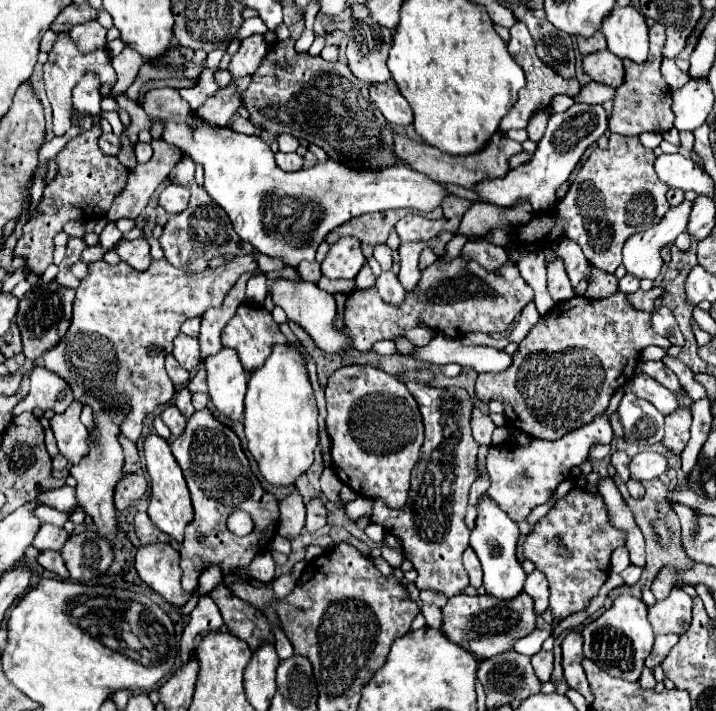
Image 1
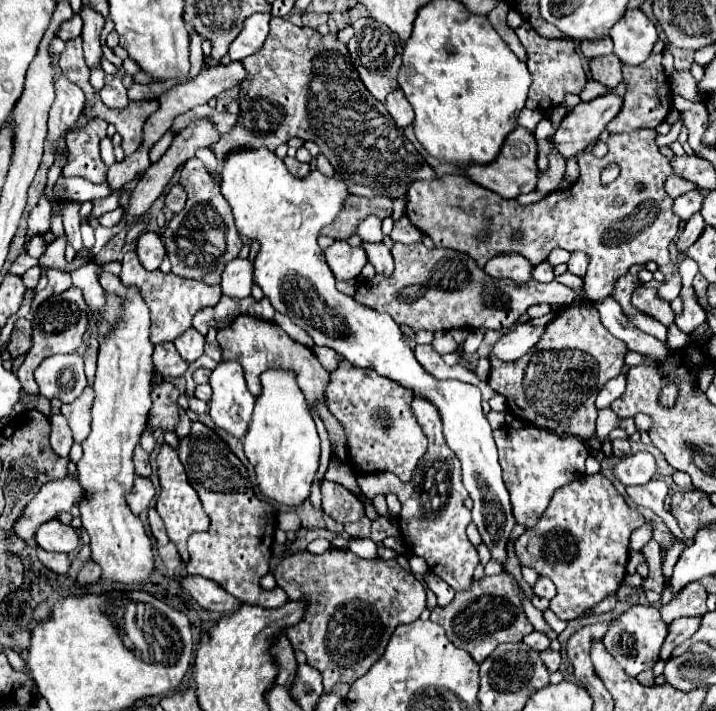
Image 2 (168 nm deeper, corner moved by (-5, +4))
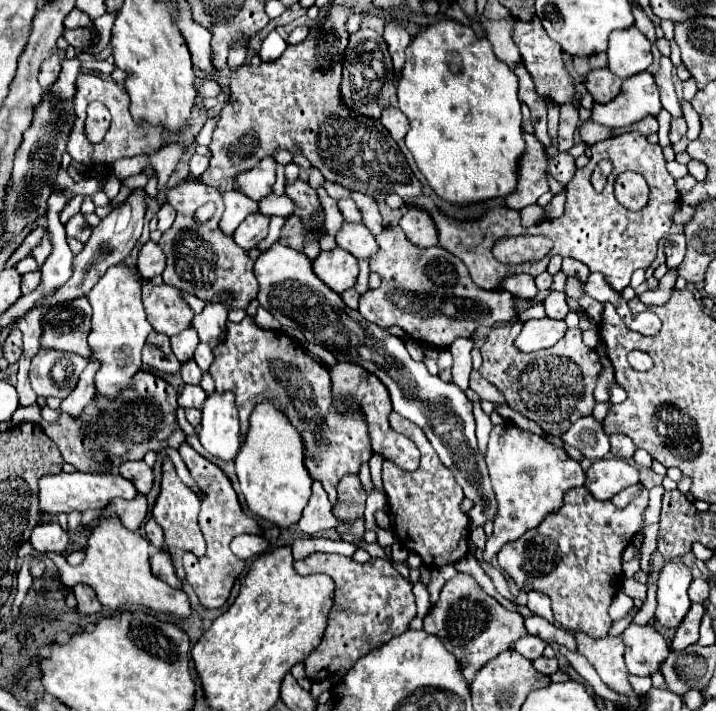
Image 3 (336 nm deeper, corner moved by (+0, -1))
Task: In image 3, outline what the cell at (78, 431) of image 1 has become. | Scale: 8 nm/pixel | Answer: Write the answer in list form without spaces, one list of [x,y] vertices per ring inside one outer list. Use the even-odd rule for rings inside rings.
[[[92,357],[92,359],[88,361],[88,367],[82,371],[78,385],[72,389],[72,393],[70,393],[66,399],[62,399],[60,411],[72,413],[74,417],[78,417],[78,413],[82,413],[82,409],[92,401],[92,397],[94,397],[94,393],[96,393],[94,375],[96,375],[98,369],[100,369],[100,361]]]

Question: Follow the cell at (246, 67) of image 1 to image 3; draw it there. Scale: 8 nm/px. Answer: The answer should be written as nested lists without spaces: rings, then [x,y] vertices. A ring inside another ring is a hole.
[[[196,79],[196,89],[198,89],[198,95],[204,99],[218,97],[220,93],[220,85],[214,79]]]

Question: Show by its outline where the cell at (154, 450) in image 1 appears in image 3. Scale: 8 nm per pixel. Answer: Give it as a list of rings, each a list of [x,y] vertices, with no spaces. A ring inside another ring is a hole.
[[[168,457],[162,463],[162,471],[164,471],[162,473],[162,491],[160,491],[160,497],[156,499],[156,505],[152,509],[152,517],[162,527],[162,531],[164,531],[164,543],[168,547],[168,553],[172,555],[172,563],[174,563],[176,575],[184,581],[186,579],[186,573],[182,569],[182,555],[190,551],[196,557],[202,557],[206,553],[204,537],[202,537],[202,531],[198,529],[200,499],[178,479],[176,469],[174,469],[174,465],[172,465],[172,461]]]

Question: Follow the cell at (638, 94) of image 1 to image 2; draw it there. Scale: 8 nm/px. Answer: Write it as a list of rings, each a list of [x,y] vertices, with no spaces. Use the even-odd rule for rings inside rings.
[[[659,38],[649,60],[645,60],[639,66],[623,66],[623,82],[627,86],[627,92],[623,96],[621,112],[607,126],[609,132],[613,132],[613,134],[633,132],[637,128],[655,128],[661,122],[665,122],[667,114],[673,108],[673,100],[671,100],[673,96],[671,96],[671,88],[669,88],[669,78],[663,70],[663,64],[661,64],[661,58],[663,58],[661,52],[663,52],[663,40]]]

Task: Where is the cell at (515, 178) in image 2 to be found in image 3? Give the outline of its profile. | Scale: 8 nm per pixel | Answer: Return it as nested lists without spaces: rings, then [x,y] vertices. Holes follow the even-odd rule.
[[[524,133],[524,141],[526,141],[526,153],[518,169],[518,189],[514,191],[514,195],[506,197],[508,207],[516,211],[534,205],[540,195],[550,191],[546,179],[548,177],[546,147],[536,139],[536,135],[530,133]]]

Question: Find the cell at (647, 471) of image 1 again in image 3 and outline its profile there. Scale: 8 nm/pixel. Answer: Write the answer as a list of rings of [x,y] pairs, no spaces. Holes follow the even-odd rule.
[[[608,457],[608,459],[592,461],[592,465],[586,469],[584,487],[590,491],[592,497],[600,501],[608,501],[620,489],[636,485],[638,481],[640,477],[638,477],[636,467],[632,467],[624,459]]]

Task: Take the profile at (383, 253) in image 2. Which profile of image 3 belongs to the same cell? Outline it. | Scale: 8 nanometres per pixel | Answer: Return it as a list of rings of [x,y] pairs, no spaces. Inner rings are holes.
[[[344,221],[338,235],[338,245],[346,251],[350,251],[356,259],[370,259],[370,253],[378,247],[374,235],[366,229],[362,223],[348,223]]]

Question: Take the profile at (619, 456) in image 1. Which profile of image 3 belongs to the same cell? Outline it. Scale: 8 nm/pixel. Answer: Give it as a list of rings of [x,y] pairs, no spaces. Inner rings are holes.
[[[612,433],[610,435],[610,443],[612,443],[612,449],[610,453],[614,457],[620,457],[620,459],[632,459],[634,451],[636,451],[636,445],[632,443],[632,439],[628,435],[622,435],[622,433]]]

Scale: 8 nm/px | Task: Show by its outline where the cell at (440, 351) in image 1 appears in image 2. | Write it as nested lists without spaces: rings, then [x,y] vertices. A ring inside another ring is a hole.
[[[519,324],[513,332],[503,334],[493,346],[491,352],[495,354],[495,358],[503,360],[503,362],[513,362],[517,360],[517,352],[521,352],[521,356],[533,348],[539,340],[539,336],[543,334],[543,328],[533,328],[529,324]]]

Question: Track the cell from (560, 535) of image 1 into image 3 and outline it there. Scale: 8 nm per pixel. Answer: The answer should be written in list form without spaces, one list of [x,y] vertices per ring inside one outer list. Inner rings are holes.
[[[582,487],[570,489],[558,513],[552,513],[552,517],[542,521],[538,529],[530,529],[530,533],[524,533],[518,541],[504,545],[498,551],[498,563],[514,579],[518,587],[542,591],[552,599],[554,619],[560,627],[568,631],[584,631],[592,639],[606,637],[612,627],[612,619],[608,617],[608,607],[612,603],[612,597],[618,593],[620,581],[624,577],[622,575],[622,551],[634,539],[634,535],[644,527],[642,513],[646,507],[648,507],[646,487],[642,487],[642,493],[626,509],[618,509],[610,501],[594,499]]]

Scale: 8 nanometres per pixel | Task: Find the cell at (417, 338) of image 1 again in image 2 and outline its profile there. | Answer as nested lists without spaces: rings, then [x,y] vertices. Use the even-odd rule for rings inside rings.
[[[441,330],[441,332],[435,332],[435,338],[431,342],[433,350],[437,354],[449,354],[449,352],[455,352],[457,350],[457,342],[453,340],[453,336],[447,332],[447,330]]]

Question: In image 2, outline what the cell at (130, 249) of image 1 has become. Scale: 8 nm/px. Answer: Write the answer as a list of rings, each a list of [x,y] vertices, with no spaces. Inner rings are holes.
[[[143,232],[137,238],[137,256],[139,262],[143,264],[143,268],[147,270],[157,270],[159,264],[165,258],[165,246],[161,242],[161,236],[155,232]]]

